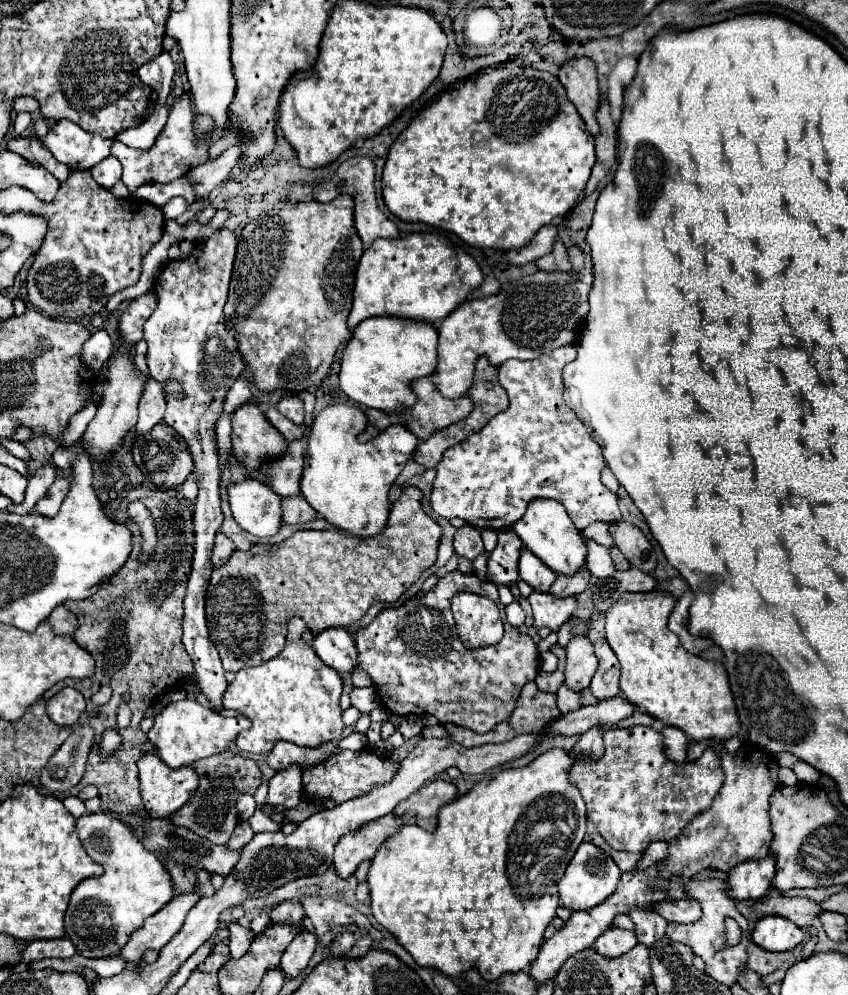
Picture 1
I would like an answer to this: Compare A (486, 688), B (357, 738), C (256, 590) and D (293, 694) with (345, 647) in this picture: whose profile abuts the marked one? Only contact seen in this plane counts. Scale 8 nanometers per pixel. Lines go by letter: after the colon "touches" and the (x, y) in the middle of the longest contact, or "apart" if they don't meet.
A: touches (356, 649)
B: apart
C: touches (324, 629)
D: touches (323, 662)

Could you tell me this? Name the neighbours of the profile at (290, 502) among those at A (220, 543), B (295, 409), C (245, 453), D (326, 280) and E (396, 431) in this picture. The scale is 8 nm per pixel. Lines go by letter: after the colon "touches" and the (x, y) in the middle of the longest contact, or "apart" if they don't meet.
A: apart
B: apart
C: apart
D: apart
E: touches (309, 503)

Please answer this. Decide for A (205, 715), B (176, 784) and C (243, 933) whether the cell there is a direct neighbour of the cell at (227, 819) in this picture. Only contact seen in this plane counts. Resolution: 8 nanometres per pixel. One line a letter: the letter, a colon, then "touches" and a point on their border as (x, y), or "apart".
A: touches (208, 756)
B: touches (193, 794)
C: apart

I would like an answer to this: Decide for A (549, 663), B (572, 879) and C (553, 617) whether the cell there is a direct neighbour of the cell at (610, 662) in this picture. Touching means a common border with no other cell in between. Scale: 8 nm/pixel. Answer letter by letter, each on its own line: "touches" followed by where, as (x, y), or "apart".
A: apart
B: apart
C: apart

